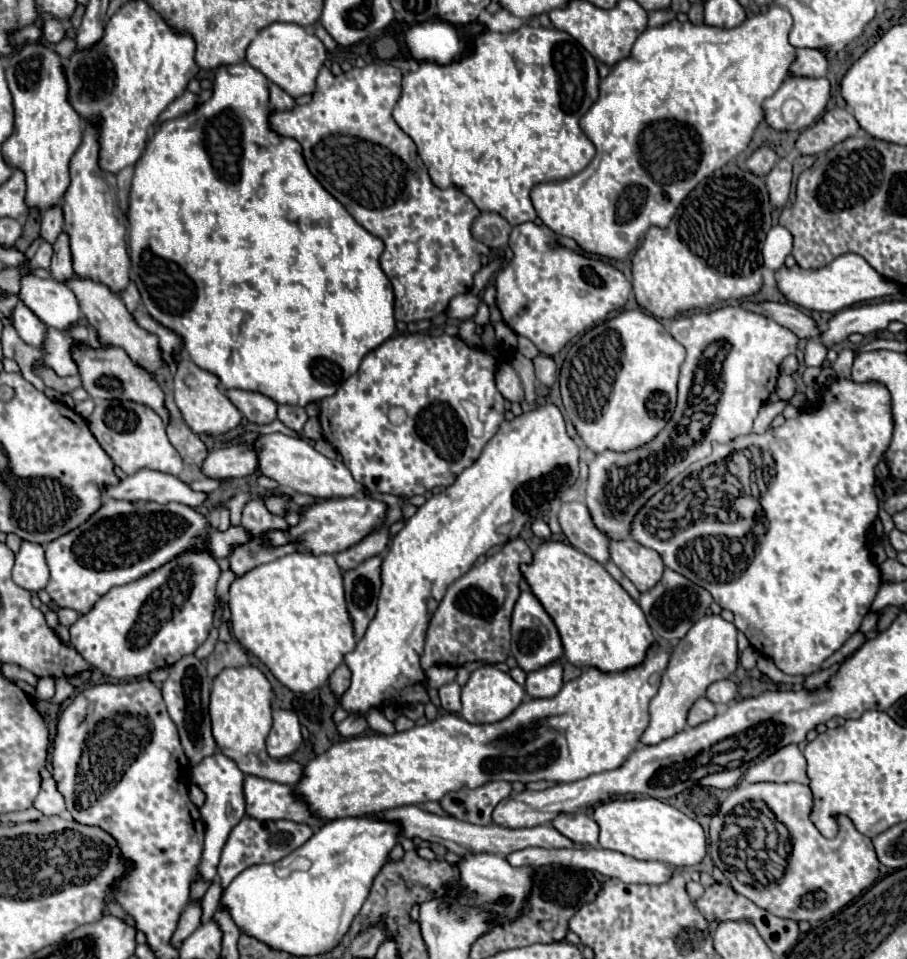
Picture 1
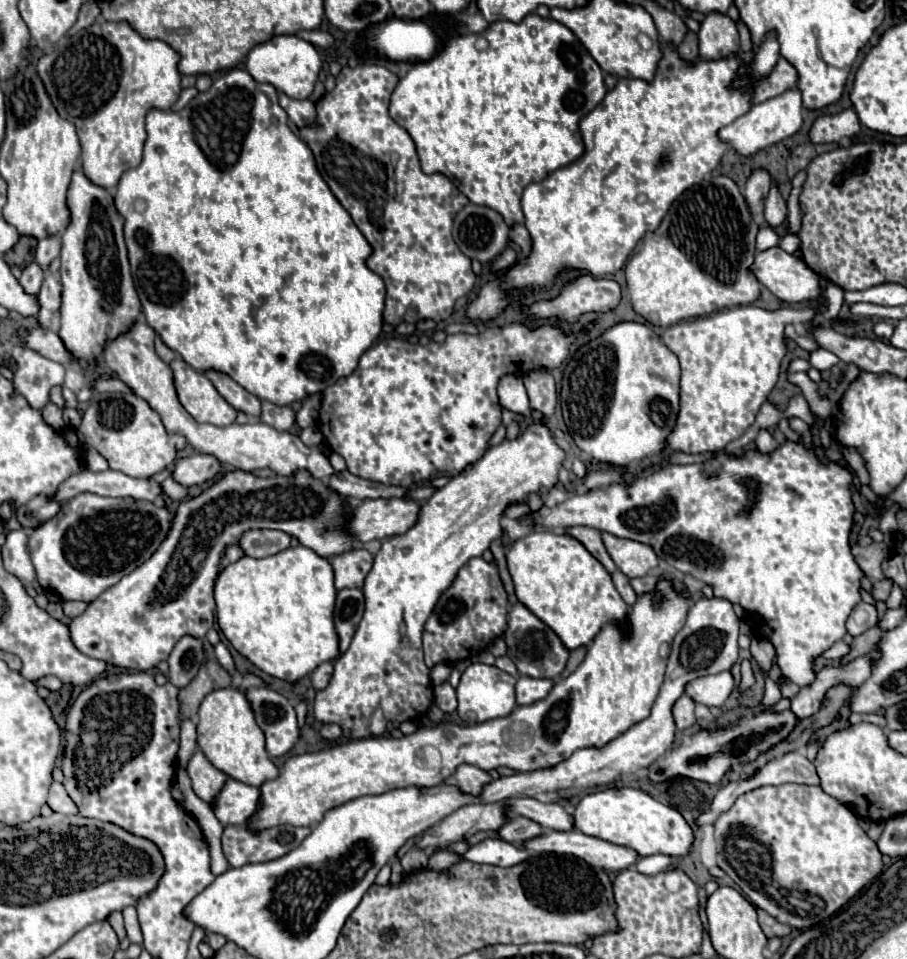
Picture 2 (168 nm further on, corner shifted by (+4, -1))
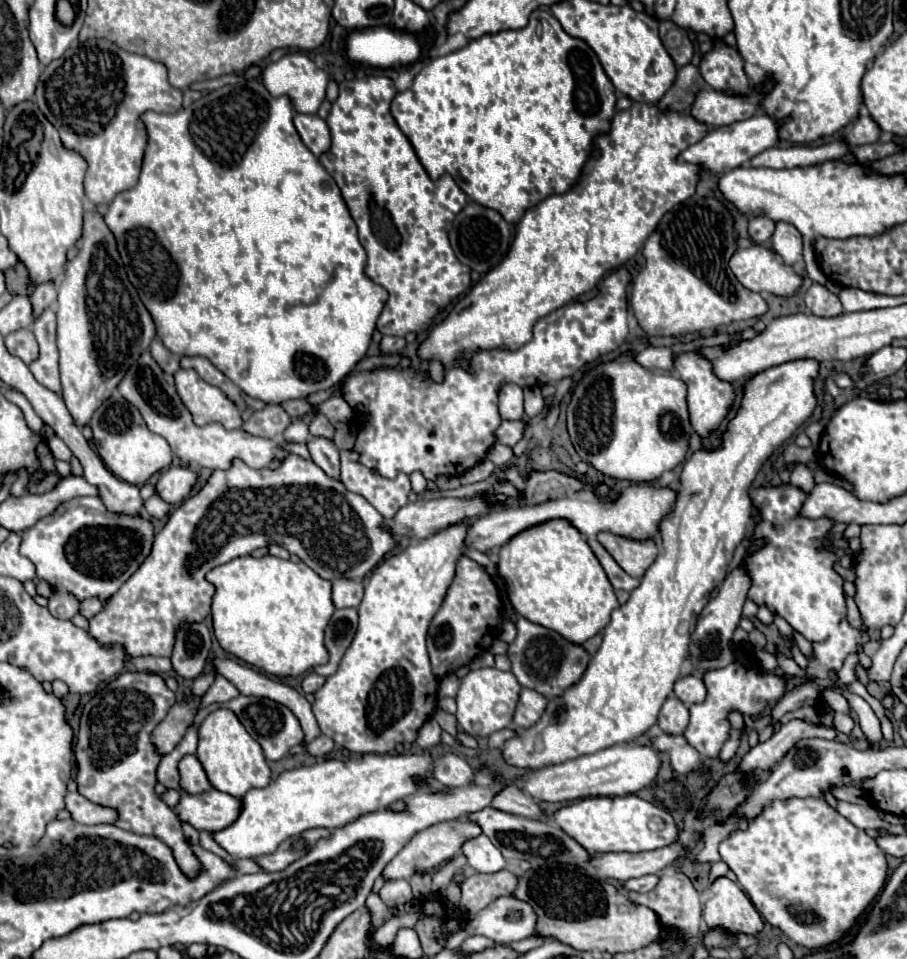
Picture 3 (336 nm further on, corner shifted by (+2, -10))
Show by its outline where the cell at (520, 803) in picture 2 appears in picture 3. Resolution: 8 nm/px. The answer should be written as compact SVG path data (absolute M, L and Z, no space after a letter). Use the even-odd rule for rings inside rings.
M516 786L504 788L492 800L492 808L502 810L502 812L510 812L510 814L520 814L520 816L526 816L532 820L540 820L544 816L544 810L538 806L538 802L534 798L528 798L524 792L516 790Z

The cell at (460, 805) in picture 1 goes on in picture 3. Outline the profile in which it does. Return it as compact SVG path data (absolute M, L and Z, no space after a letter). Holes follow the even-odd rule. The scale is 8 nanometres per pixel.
M444 754L434 758L434 774L444 786L468 786L476 780L474 770L466 764L464 758L456 754Z

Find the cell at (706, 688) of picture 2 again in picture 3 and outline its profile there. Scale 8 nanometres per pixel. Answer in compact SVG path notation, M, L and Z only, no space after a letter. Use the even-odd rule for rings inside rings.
M684 676L674 684L674 694L686 704L702 704L706 700L706 686L700 678L692 678L692 676Z

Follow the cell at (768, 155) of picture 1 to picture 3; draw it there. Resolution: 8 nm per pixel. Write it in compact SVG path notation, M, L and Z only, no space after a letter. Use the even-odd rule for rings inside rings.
M758 214L758 216L748 218L748 234L752 236L754 242L758 244L766 242L772 236L772 230L774 230L774 222L768 216Z

